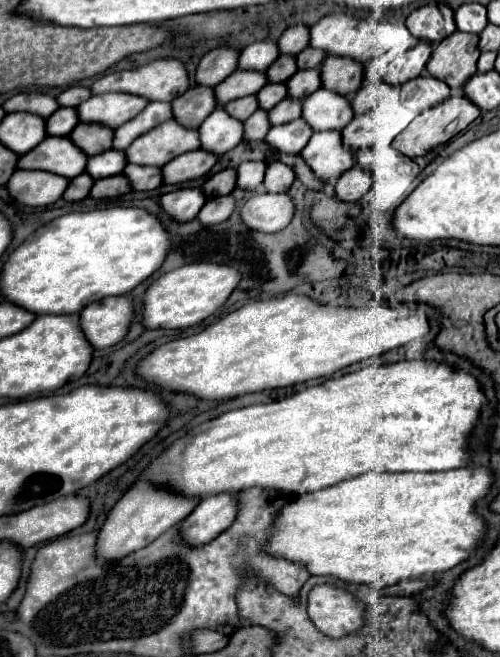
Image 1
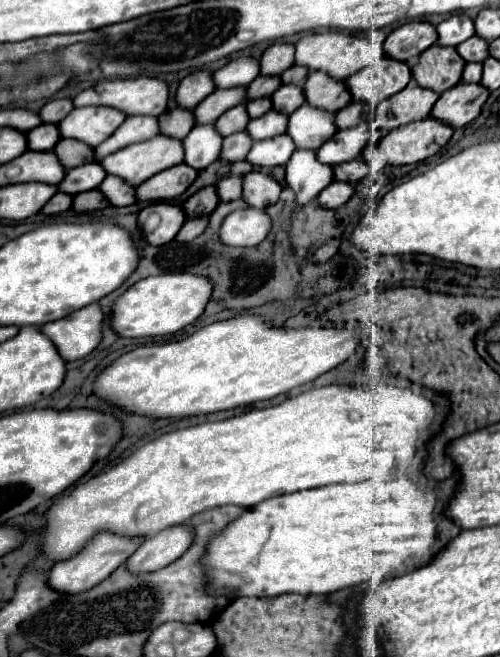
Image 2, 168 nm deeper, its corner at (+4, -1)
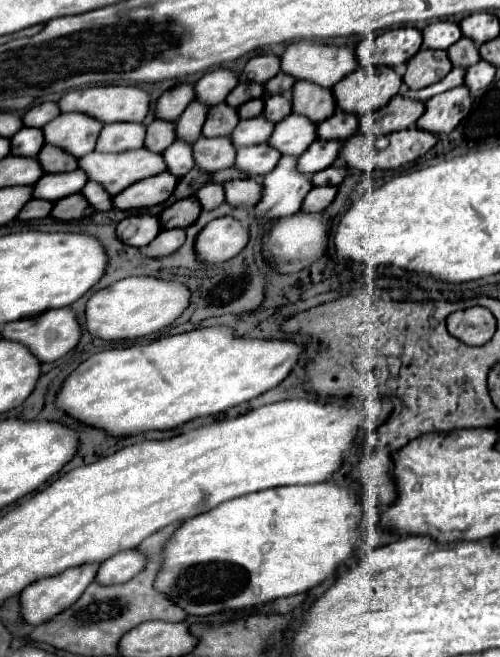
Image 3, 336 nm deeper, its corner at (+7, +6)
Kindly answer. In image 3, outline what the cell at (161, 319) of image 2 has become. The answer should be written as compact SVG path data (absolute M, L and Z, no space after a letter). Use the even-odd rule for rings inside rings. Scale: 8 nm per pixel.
M127 277L87 301L87 331L101 339L137 339L171 325L191 303L191 291L183 283L157 277Z

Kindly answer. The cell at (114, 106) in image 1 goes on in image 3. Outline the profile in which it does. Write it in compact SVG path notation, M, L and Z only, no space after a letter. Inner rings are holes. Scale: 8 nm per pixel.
M61 113L43 127L45 143L63 147L77 159L95 149L103 123L85 113Z

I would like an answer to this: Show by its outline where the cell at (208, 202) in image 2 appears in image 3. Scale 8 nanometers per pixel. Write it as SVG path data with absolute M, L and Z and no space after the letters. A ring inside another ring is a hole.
M187 197L187 199L181 199L177 203L173 203L171 207L167 207L163 213L161 213L161 223L163 223L163 229L171 229L171 227L189 227L201 213L201 205L197 201L197 197Z

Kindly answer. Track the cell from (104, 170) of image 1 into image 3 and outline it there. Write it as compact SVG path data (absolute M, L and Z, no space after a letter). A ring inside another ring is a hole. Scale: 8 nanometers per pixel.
M75 169L75 173L47 173L35 183L33 197L55 203L67 195L79 193L85 183L87 175L83 173L83 169Z

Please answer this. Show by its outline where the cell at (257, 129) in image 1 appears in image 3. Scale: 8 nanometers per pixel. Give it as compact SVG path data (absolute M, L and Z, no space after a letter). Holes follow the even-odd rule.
M199 137L199 141L193 143L195 163L207 173L231 167L235 163L235 153L237 149L235 145L231 145L229 137L213 137L213 139Z

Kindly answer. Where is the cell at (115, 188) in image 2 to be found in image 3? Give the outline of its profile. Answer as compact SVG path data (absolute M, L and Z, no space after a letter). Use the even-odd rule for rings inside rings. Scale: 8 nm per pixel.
M89 181L81 193L87 197L87 201L89 201L97 211L109 211L109 209L111 209L111 199L113 199L113 197L107 193L107 189L103 189L103 185L99 185L99 183L95 183L95 181Z

